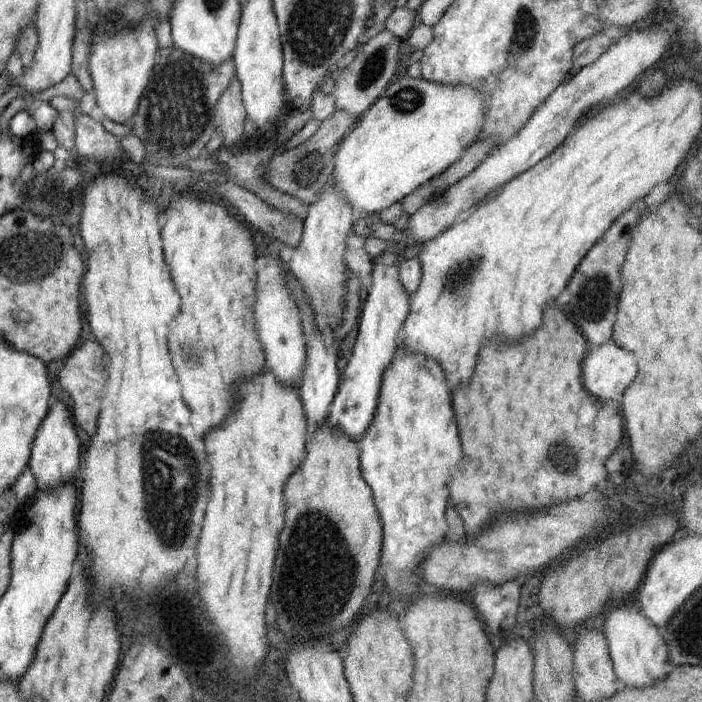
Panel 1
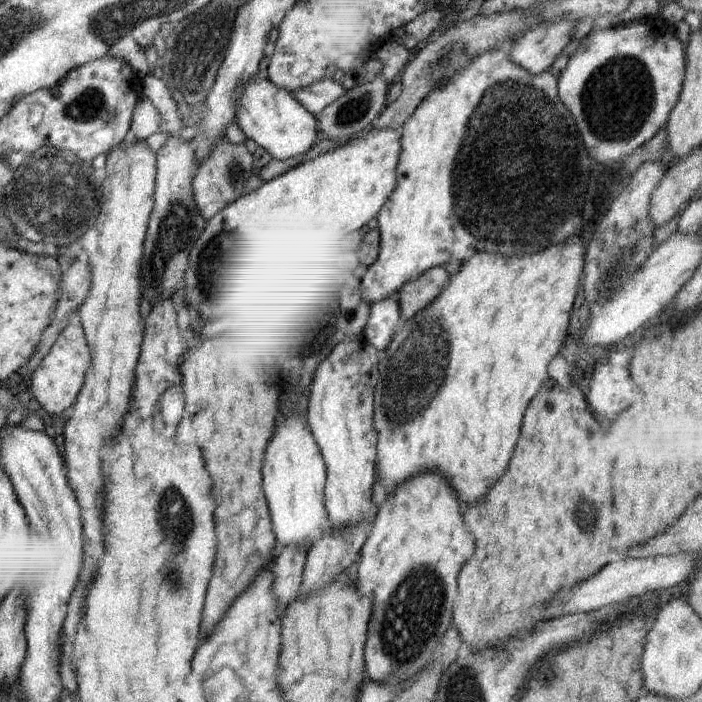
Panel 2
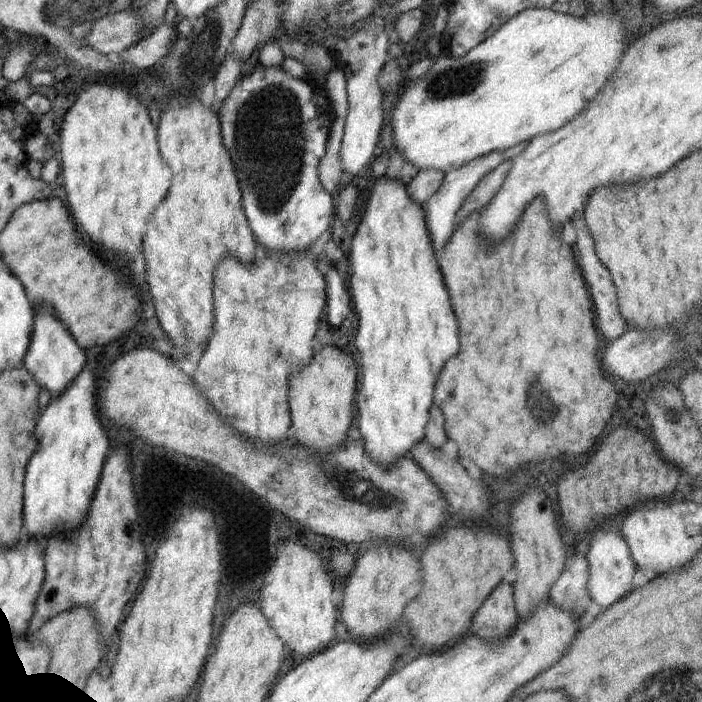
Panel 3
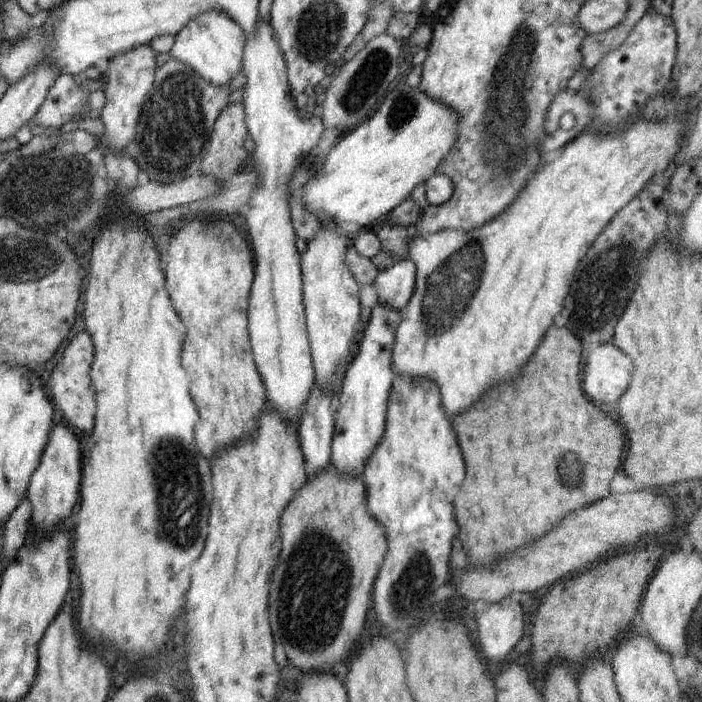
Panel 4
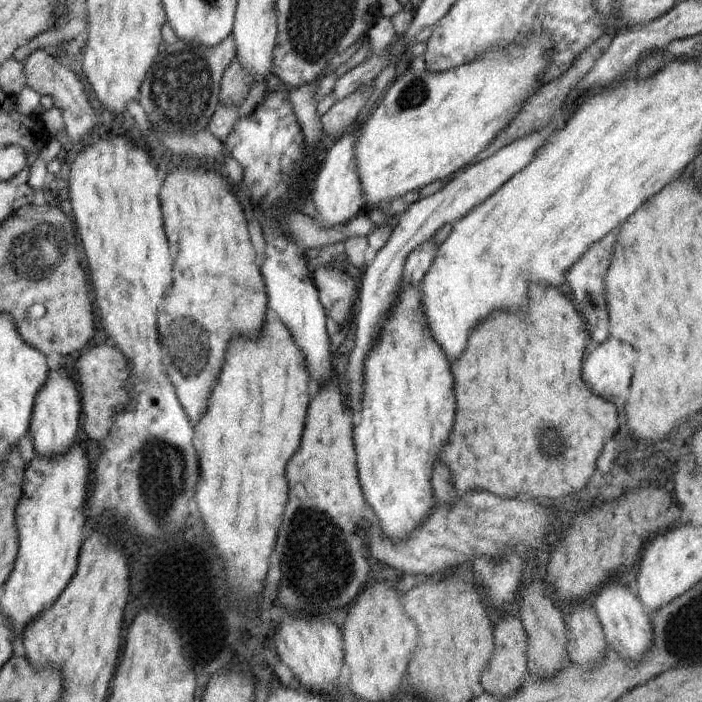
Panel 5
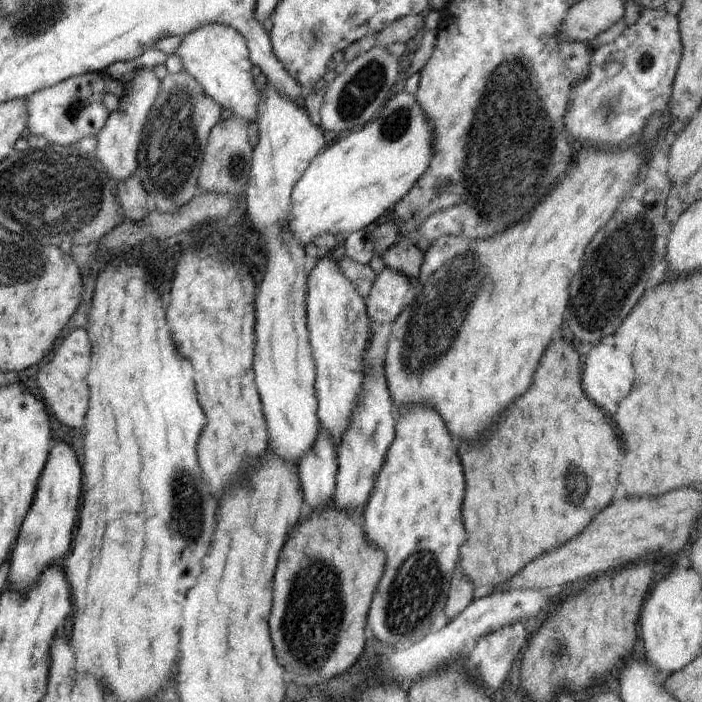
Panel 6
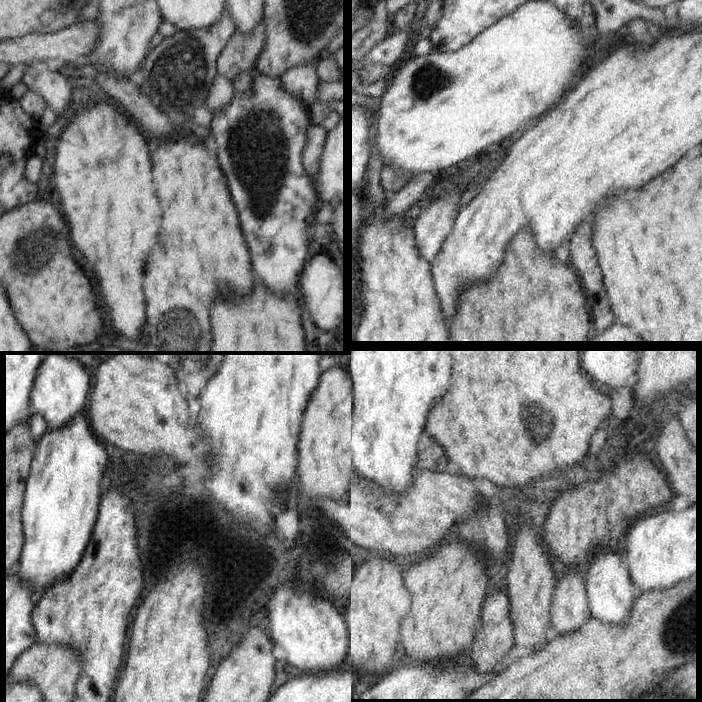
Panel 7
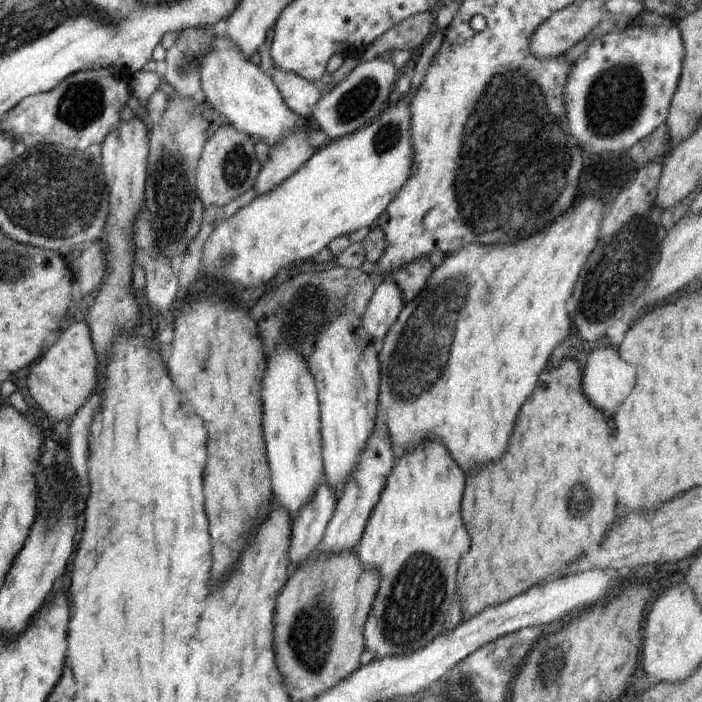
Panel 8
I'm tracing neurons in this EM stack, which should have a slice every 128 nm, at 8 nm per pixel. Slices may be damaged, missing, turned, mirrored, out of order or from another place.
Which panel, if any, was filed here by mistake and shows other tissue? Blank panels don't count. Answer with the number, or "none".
none

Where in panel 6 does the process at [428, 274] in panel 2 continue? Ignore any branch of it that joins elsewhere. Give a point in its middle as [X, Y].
[404, 257]

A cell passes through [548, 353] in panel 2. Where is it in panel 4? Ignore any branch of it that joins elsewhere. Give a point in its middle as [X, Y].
[484, 297]

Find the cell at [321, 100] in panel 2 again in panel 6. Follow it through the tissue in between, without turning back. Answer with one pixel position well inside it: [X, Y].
[61, 32]

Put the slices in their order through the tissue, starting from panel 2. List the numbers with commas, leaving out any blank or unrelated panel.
2, 8, 6, 4, 1, 5, 7, 3

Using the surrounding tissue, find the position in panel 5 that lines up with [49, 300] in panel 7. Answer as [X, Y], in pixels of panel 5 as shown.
[57, 301]

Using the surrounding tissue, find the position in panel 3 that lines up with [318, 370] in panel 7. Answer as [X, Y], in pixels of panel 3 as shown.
[312, 367]

